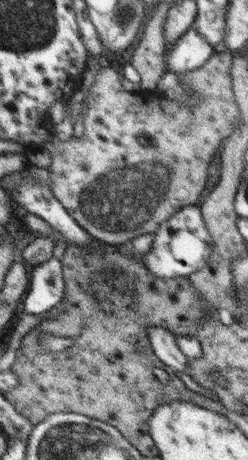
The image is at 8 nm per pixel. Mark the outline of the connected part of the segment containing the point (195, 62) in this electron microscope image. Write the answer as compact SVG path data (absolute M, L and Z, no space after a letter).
M193 26L174 45L165 51L166 65L172 73L181 73L200 68L218 51L196 32Z

